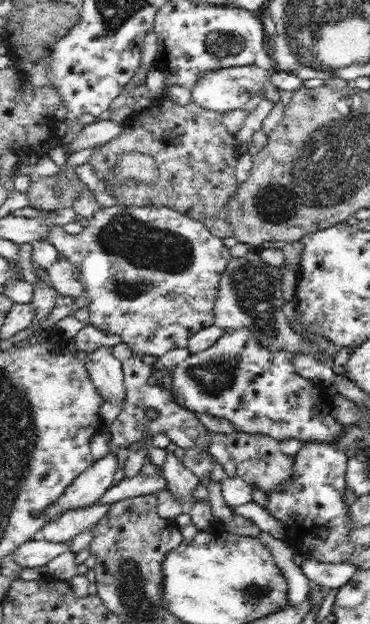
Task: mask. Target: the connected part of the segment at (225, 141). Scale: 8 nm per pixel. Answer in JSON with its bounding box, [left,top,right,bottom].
[86,97,239,239]

